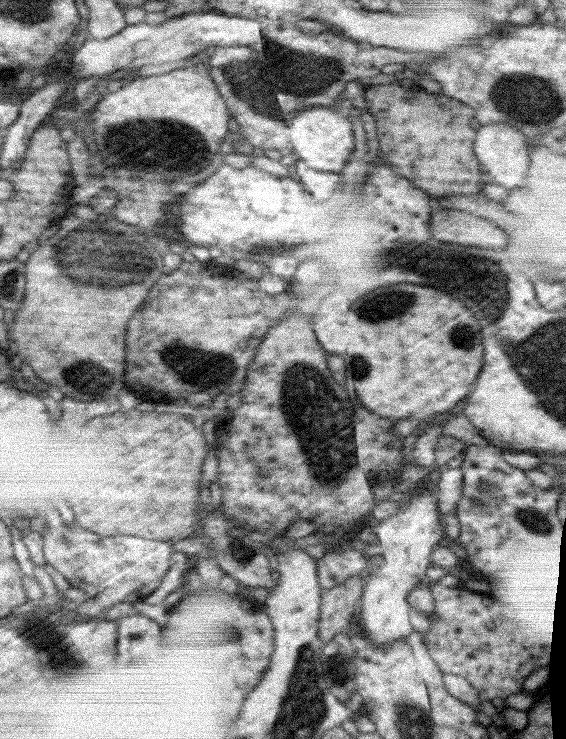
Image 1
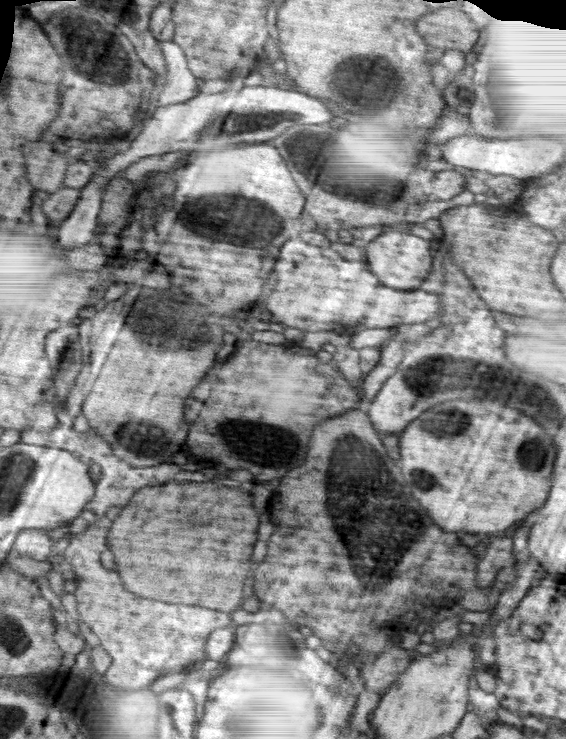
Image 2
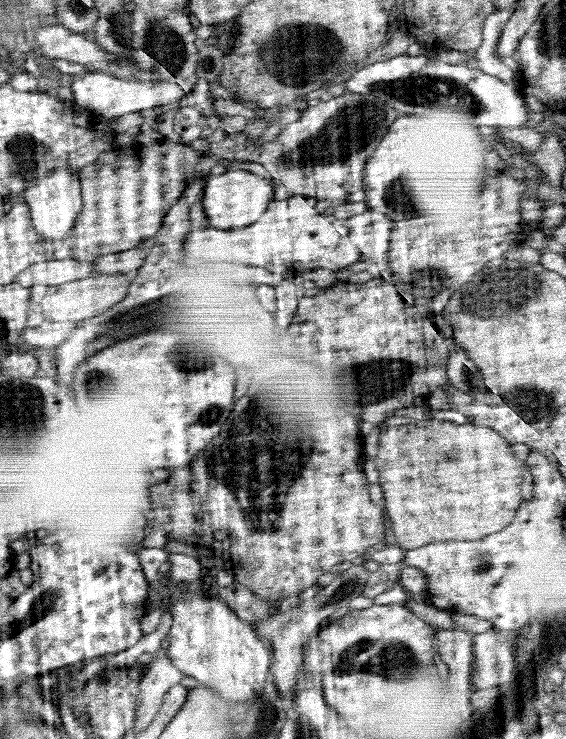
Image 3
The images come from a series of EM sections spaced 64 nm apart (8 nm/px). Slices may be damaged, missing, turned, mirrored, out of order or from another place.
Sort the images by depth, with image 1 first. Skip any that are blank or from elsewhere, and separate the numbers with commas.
1, 2, 3

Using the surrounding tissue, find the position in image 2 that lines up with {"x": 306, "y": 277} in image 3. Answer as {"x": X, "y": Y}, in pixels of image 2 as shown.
{"x": 331, "y": 339}

